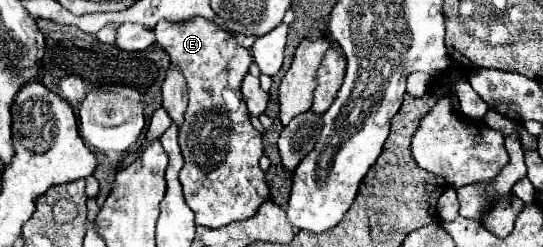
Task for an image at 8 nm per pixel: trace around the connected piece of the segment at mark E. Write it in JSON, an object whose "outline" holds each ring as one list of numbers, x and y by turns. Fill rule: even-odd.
{"outline":[[194,17,180,23,160,21,154,27,156,41,166,49,170,55,170,63,176,65,184,79,186,79,186,91,188,91,188,109,186,119,180,127,180,149,184,157,184,167,180,171,180,183,184,187,184,197,188,207,196,215,196,225,202,227,224,227,232,221,250,219,258,207,268,201,270,187,264,179,264,171,258,165,258,159,262,157,262,135,252,127,250,115,240,91,240,83,248,73,248,67,252,63,252,55,248,49,236,43,234,35,218,27,214,21,208,21,204,17]]}

